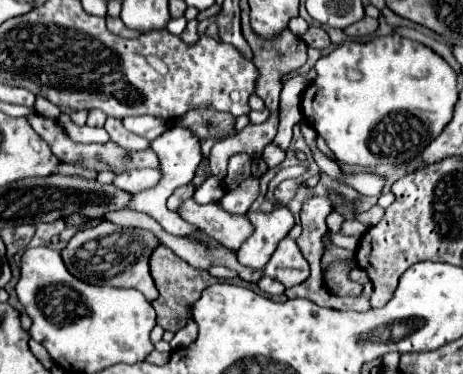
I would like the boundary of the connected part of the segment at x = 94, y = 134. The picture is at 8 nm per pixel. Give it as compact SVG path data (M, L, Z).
M60 114L58 116L58 124L68 132L68 136L82 144L108 142L108 134L104 128L90 128L90 126L76 126L74 122L70 122L68 116Z

